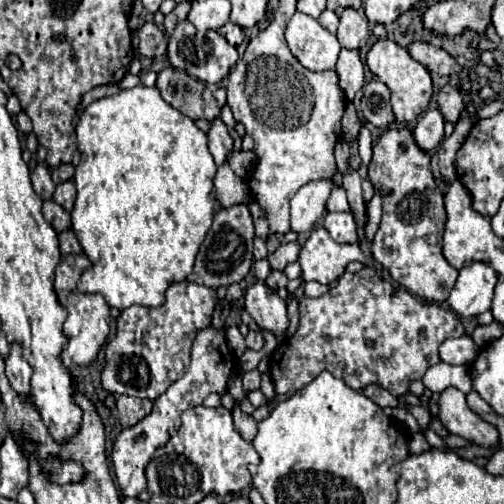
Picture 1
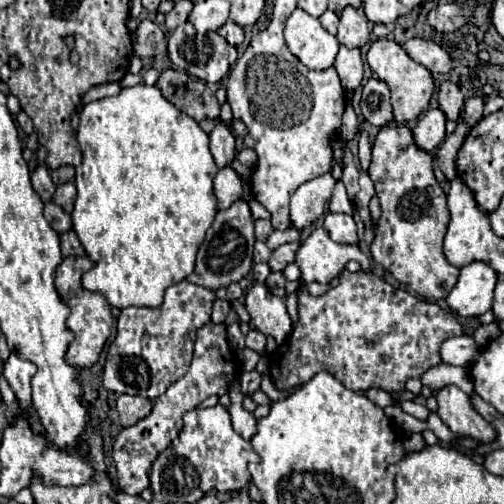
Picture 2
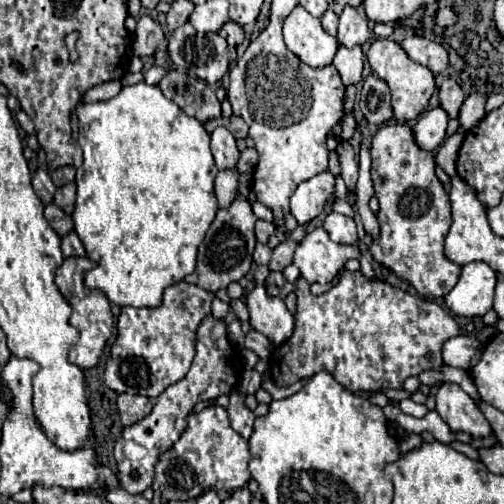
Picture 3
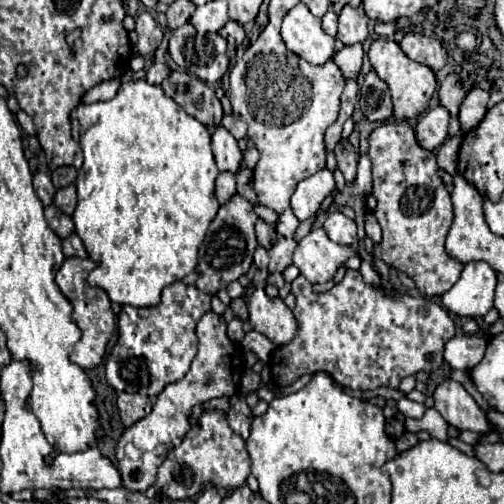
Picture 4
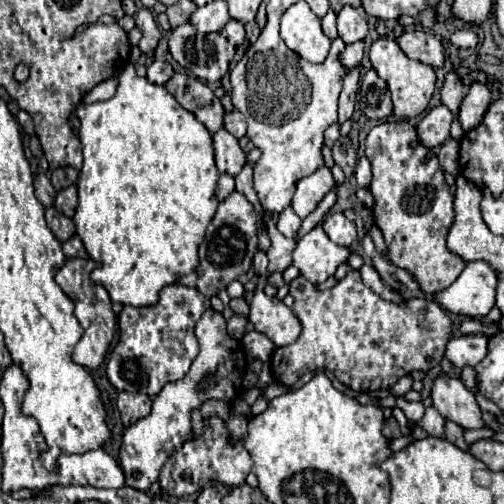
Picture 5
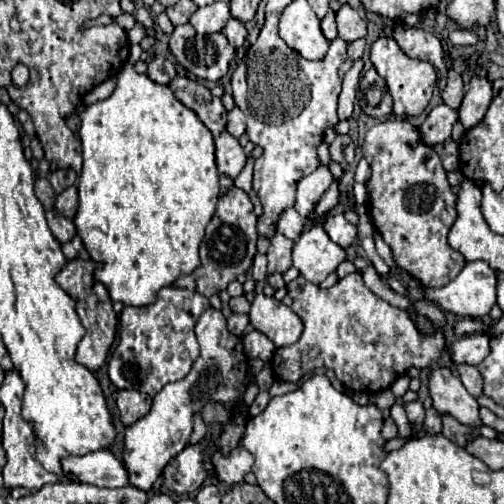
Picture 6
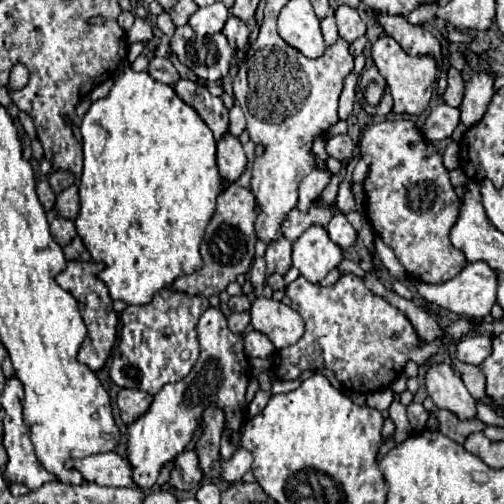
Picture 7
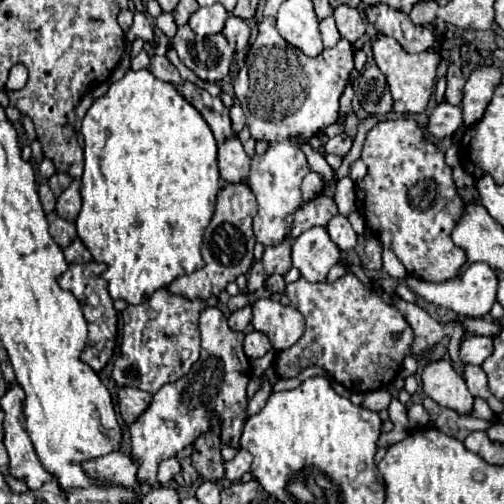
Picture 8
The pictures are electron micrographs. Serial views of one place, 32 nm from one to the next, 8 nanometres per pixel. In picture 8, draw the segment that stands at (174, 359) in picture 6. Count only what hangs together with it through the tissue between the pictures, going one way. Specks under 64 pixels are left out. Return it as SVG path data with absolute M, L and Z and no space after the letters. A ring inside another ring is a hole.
M166 288L156 290L146 302L138 306L128 306L122 312L124 328L120 352L112 368L114 382L118 386L132 386L156 394L164 384L186 376L192 364L198 360L198 318L206 306L206 300L188 300L186 296L172 294Z

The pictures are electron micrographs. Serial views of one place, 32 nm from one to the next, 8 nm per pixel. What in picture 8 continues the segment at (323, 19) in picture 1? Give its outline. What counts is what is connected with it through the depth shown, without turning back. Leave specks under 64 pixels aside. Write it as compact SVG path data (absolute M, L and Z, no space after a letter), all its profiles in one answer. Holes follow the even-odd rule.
M328 16L328 18L324 18L320 22L320 32L322 32L322 40L324 40L324 46L326 48L336 46L336 42L340 40L340 34L338 34L338 28L336 28L332 16Z

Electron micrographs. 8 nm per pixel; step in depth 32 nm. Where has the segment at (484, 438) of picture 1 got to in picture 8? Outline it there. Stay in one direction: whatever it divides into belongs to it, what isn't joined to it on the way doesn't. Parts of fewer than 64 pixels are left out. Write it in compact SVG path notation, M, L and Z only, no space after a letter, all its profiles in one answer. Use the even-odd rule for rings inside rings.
M430 362L422 372L422 386L424 392L442 408L450 408L462 416L472 414L474 398L450 362Z

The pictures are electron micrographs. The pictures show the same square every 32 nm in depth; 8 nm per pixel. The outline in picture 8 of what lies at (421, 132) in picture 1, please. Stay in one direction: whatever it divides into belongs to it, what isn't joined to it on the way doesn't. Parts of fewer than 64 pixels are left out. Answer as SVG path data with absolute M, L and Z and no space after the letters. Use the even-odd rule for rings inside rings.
M442 102L432 112L426 130L434 138L446 138L452 136L454 130L458 130L458 126L462 126L462 108Z

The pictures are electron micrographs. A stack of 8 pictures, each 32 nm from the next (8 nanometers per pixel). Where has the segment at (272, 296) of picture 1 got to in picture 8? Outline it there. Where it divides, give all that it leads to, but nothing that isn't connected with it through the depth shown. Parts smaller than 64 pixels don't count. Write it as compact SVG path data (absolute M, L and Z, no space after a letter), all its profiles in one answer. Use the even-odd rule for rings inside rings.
M260 298L252 304L252 326L264 332L278 352L290 348L304 334L302 314L270 298Z

